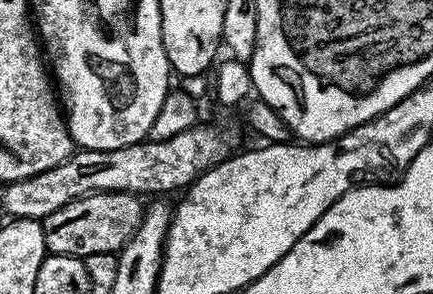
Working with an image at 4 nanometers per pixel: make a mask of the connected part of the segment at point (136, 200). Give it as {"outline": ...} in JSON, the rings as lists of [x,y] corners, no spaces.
{"outline":[[[98,191],[95,195],[85,195],[56,209],[56,213],[41,220],[46,250],[52,255],[76,255],[79,257],[85,257],[92,253],[108,253],[109,251],[117,253],[134,236],[136,229],[142,223],[143,214],[143,200],[137,195],[129,195],[126,191]]]}

